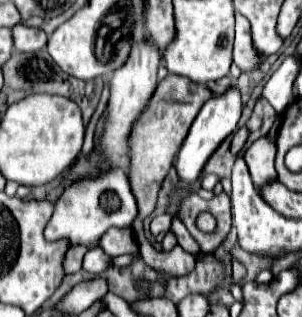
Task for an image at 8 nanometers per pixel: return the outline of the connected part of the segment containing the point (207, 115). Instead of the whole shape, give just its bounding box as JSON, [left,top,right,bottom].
[177,85,241,181]

